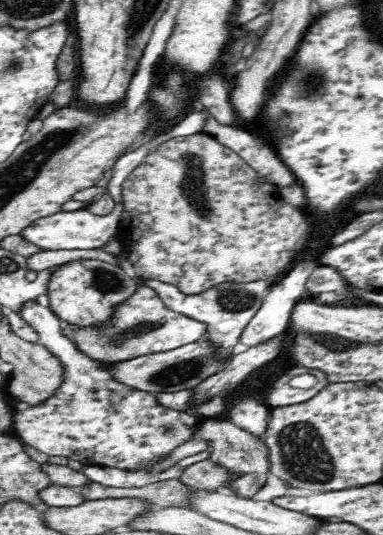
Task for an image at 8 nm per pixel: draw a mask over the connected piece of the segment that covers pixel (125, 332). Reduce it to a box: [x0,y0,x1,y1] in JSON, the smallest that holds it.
[61,284,207,364]

